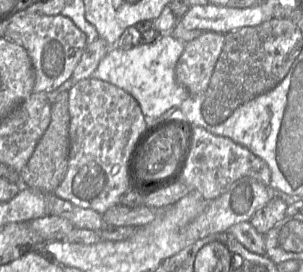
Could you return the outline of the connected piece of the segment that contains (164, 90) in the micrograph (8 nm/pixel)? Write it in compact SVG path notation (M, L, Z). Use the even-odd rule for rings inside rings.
M162 34L160 39L150 44L140 44L132 49L123 50L111 47L101 59L91 78L109 82L127 92L139 104L146 123L159 119L171 108L179 108L180 97L190 95L176 80L175 66L185 48L185 43L173 35Z

